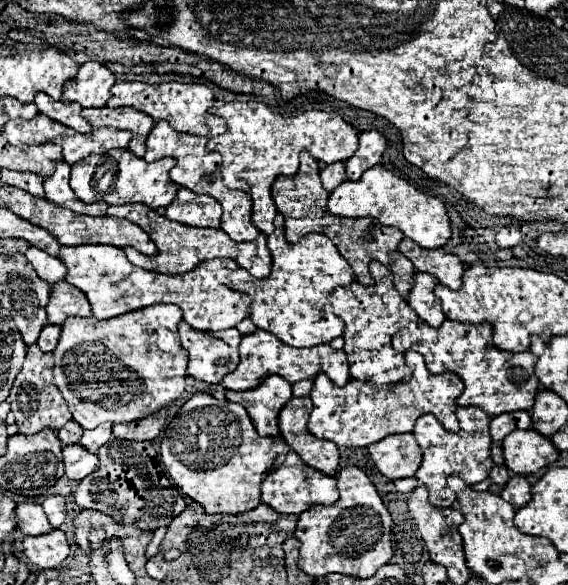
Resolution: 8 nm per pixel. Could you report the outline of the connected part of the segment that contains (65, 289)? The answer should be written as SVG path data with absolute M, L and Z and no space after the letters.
M59 281L51 289L47 319L51 325L63 325L67 317L91 317L91 309L89 301L79 289L75 289L67 281Z

